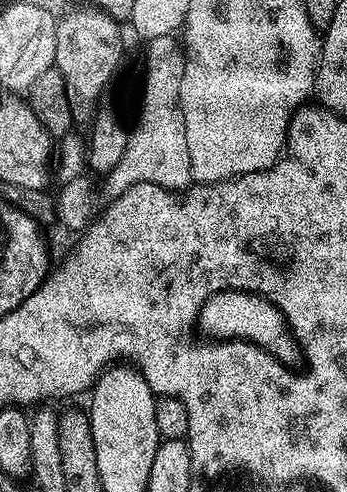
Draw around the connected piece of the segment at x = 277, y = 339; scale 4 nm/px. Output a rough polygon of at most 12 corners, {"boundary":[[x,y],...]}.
{"boundary":[[217,291],[196,320],[214,341],[253,343],[283,366],[304,353],[274,303]]}

